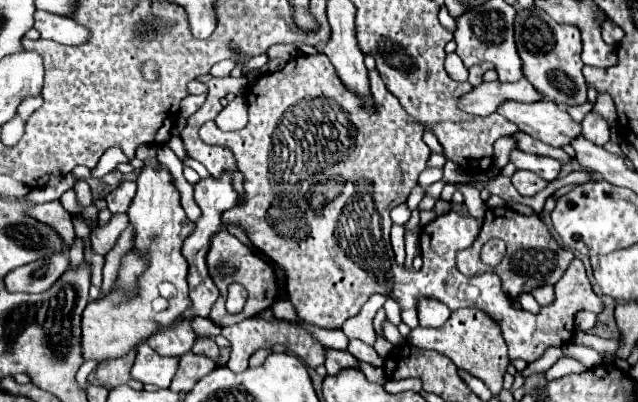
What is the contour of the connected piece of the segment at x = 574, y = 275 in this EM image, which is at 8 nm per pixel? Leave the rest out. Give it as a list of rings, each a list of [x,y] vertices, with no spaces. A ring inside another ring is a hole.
[[[298,56],[290,60],[282,70],[260,76],[248,88],[246,100],[250,120],[246,128],[238,132],[222,132],[214,122],[206,122],[200,128],[200,138],[206,144],[232,150],[238,160],[238,168],[244,174],[246,202],[224,212],[224,224],[236,224],[244,228],[252,244],[286,272],[286,290],[290,290],[288,298],[296,306],[300,318],[320,327],[342,328],[344,320],[356,316],[372,294],[384,294],[400,302],[402,322],[410,328],[416,328],[418,298],[426,296],[444,302],[450,310],[474,306],[488,312],[500,324],[512,360],[522,358],[530,364],[538,360],[548,346],[568,344],[574,336],[576,312],[590,310],[600,314],[604,310],[604,302],[594,294],[580,258],[572,260],[564,276],[554,286],[554,304],[544,306],[536,316],[512,306],[510,298],[502,292],[500,278],[496,274],[464,276],[456,268],[456,252],[468,248],[480,232],[480,222],[472,216],[464,218],[456,212],[448,212],[424,226],[421,233],[422,268],[414,270],[398,266],[390,248],[390,210],[392,206],[404,202],[404,196],[408,196],[414,188],[414,182],[427,166],[430,148],[422,140],[424,126],[412,120],[412,116],[406,114],[398,100],[390,100],[390,92],[376,69],[369,71],[369,79],[374,112],[366,112],[364,102],[342,84],[328,56]],[[312,146],[316,146],[316,164],[308,164]]]

